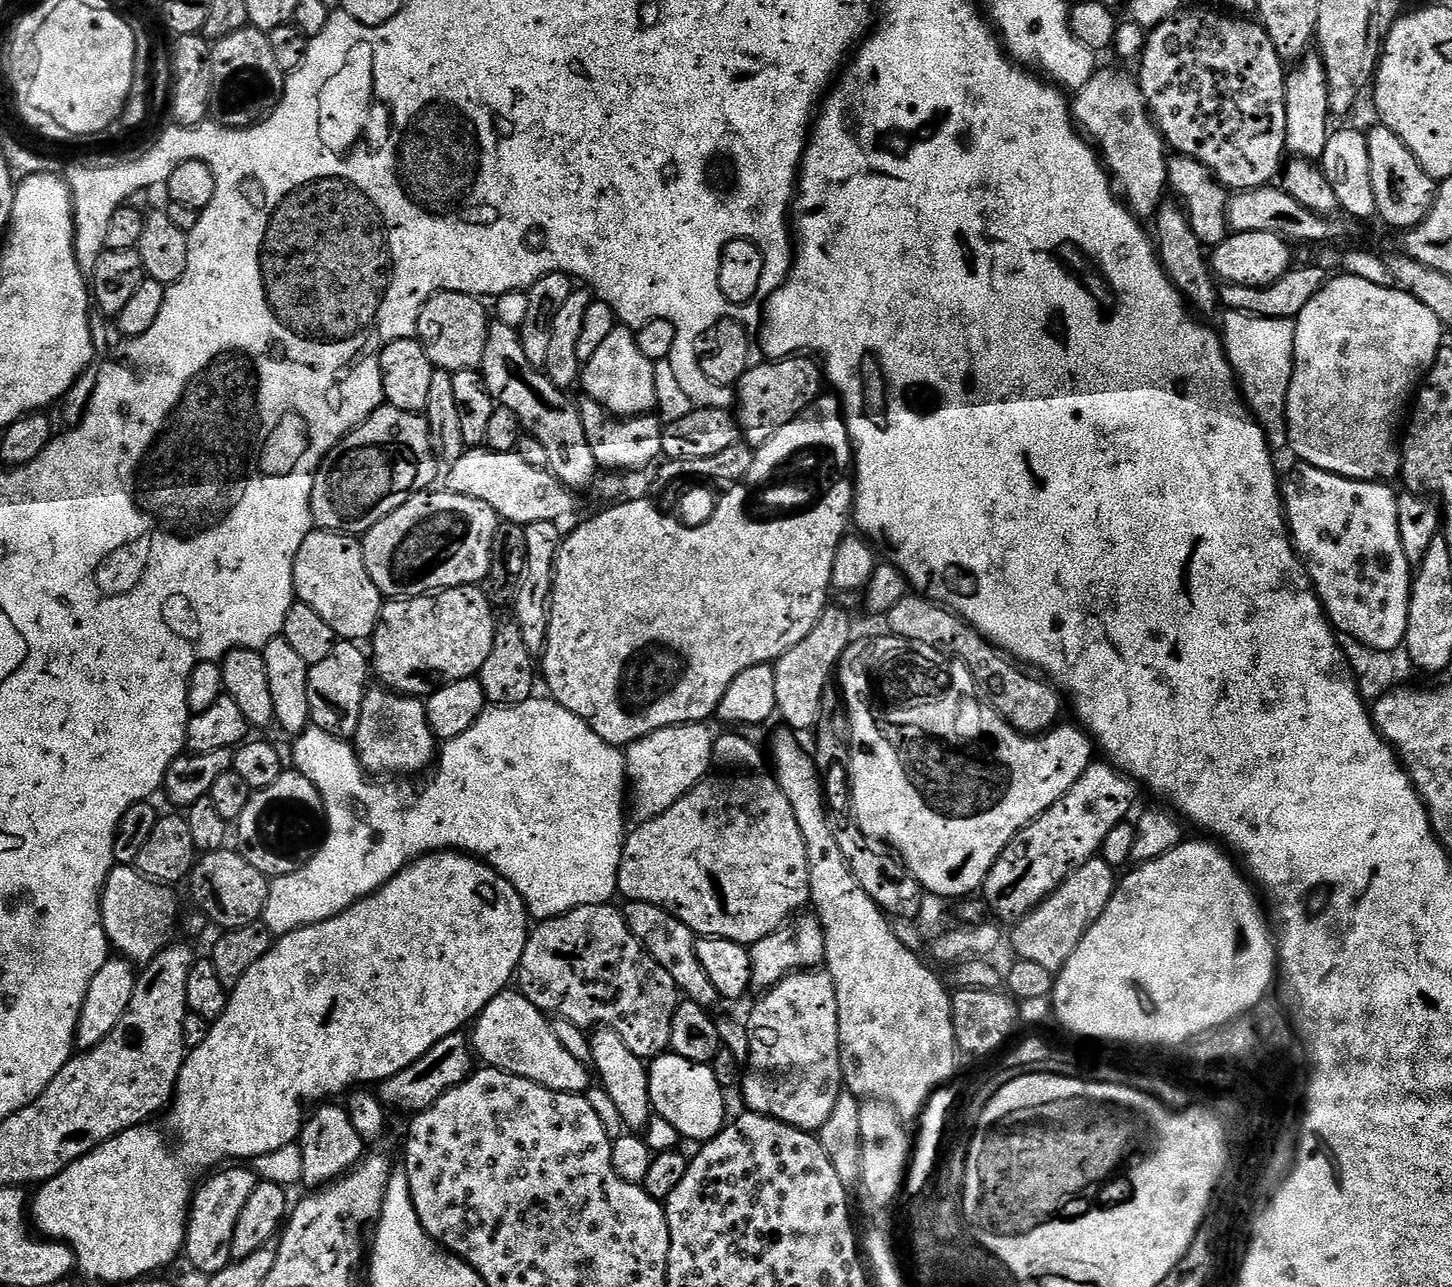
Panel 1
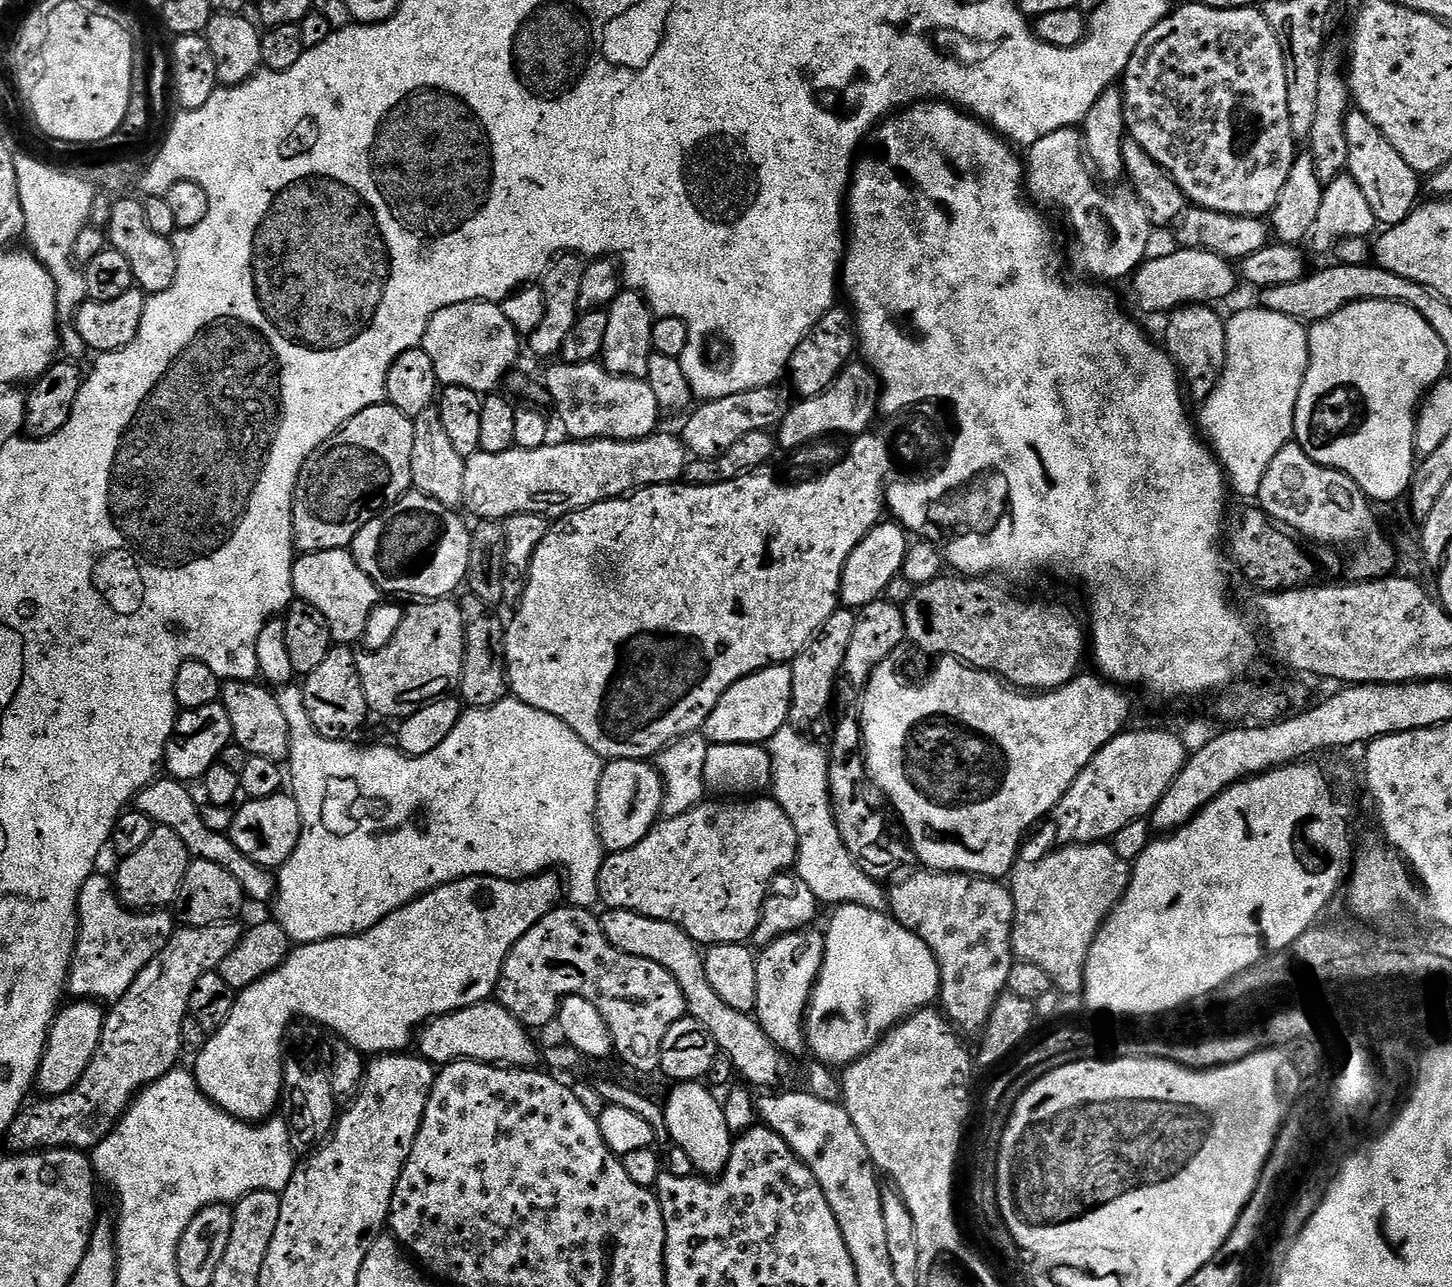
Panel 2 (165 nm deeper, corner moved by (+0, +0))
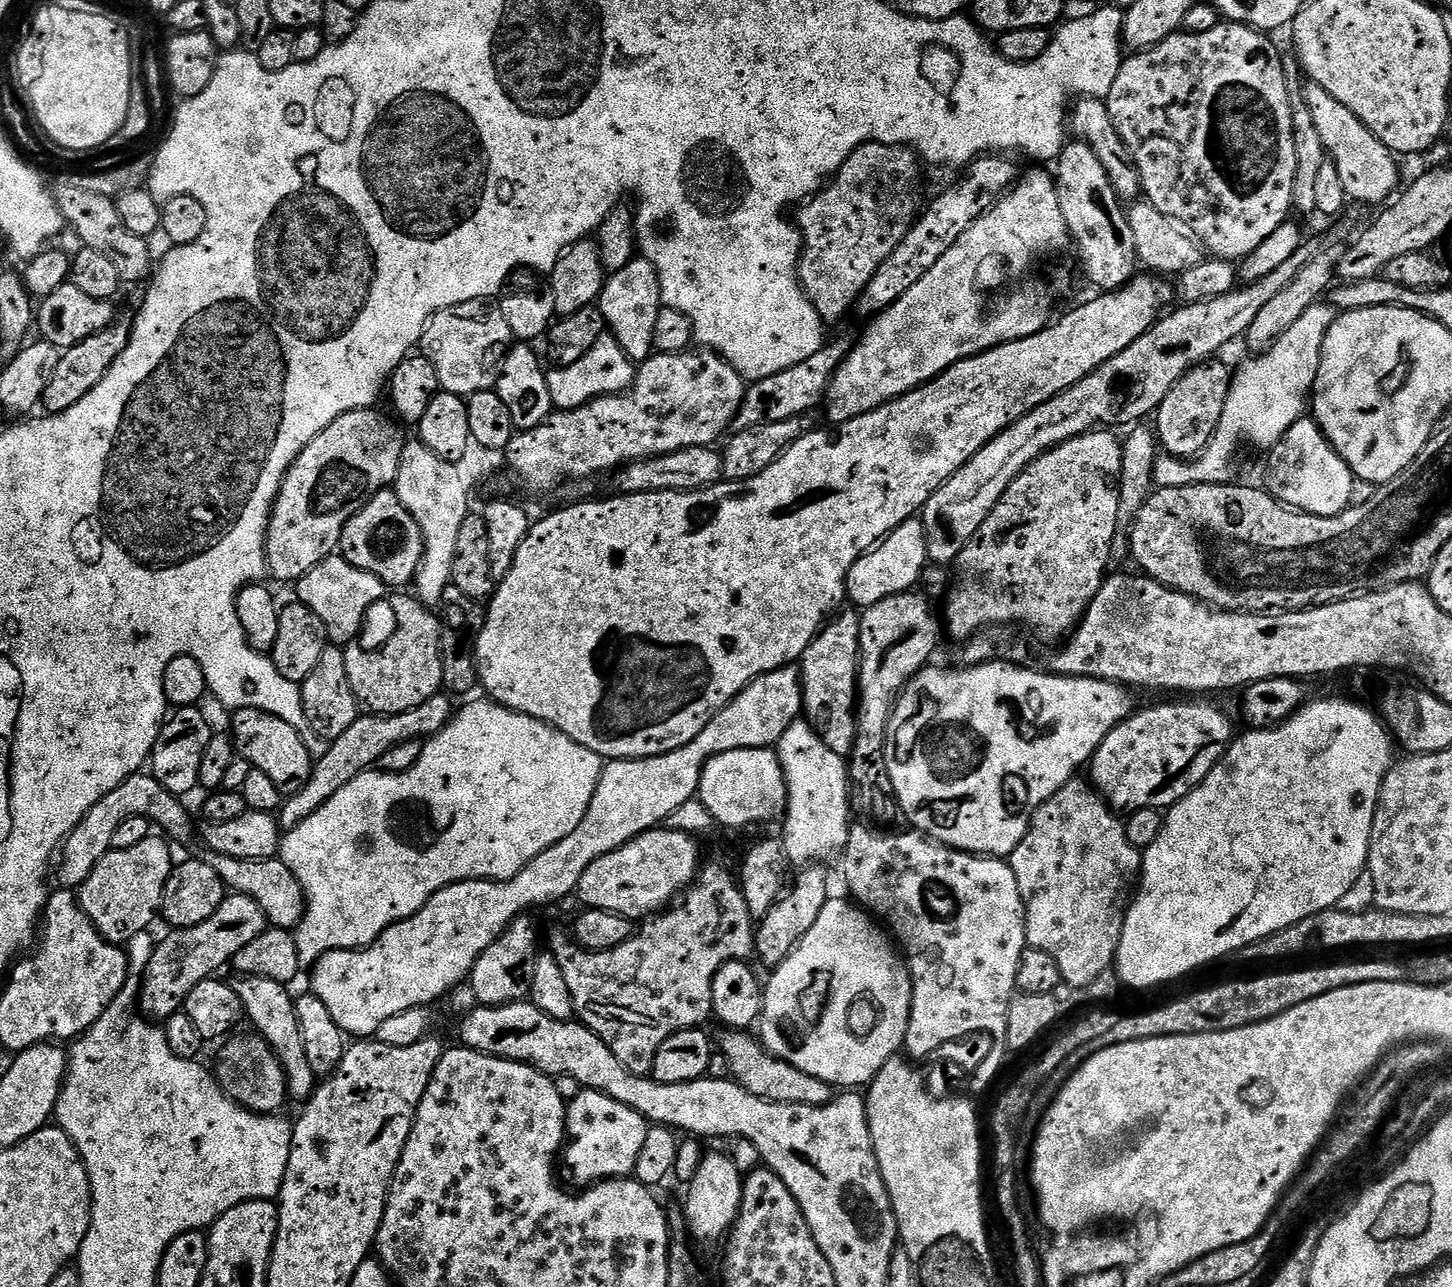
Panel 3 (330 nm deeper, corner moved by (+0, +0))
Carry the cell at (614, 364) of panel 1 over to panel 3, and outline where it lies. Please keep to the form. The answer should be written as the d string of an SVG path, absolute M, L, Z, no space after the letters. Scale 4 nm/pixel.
M634 258L622 270L611 273L605 279L598 301L600 313L604 316L607 331L618 338L618 346L626 350L629 358L643 362L653 355L654 325L662 307L660 298L660 275L656 267L646 258Z

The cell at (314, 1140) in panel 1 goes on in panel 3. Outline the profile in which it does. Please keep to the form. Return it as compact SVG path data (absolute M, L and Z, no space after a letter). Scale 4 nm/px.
M240 976L231 981L232 989L242 998L242 1006L247 1023L252 1023L255 1031L274 1050L276 1057L282 1062L288 1095L294 1101L307 1102L318 1087L318 1078L314 1070L310 1070L310 1061L306 1058L306 1046L302 1042L302 1030L296 1013L296 1001L289 985L274 982L274 978L258 978L257 976Z

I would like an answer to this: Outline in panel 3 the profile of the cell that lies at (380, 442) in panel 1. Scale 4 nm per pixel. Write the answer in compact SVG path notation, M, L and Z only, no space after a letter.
M370 407L342 414L330 422L330 426L326 426L326 430L322 430L322 434L318 434L318 438L314 438L314 442L310 442L310 446L306 446L306 450L302 450L302 454L298 454L296 461L289 466L272 505L268 540L264 544L271 579L295 582L303 578L310 569L339 549L346 522L350 522L350 518L361 512L379 492L395 485L406 436L400 433L401 425L395 419L387 420L376 411L375 407Z

